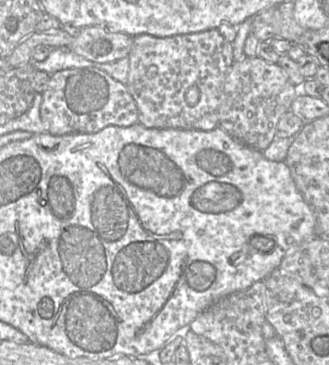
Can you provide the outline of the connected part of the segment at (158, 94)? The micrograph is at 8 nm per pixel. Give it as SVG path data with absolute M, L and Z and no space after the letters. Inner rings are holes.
M217 29L180 34L168 37L155 37L139 34L133 37L133 45L128 54L129 74L127 89L138 110L138 123L147 128L197 129L210 131L219 125L219 108L226 77L233 65L233 47ZM197 86L199 101L195 105L186 102L188 88Z

